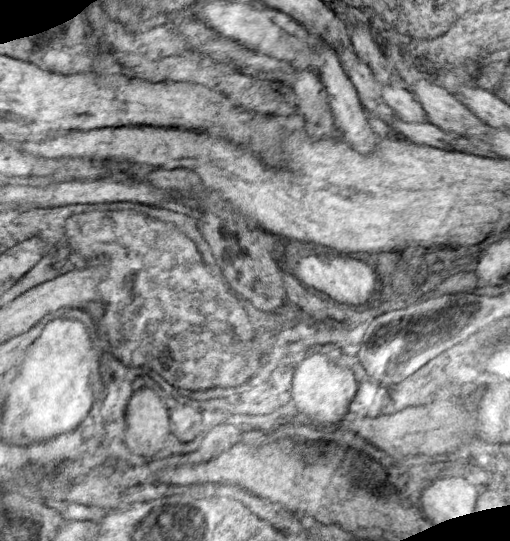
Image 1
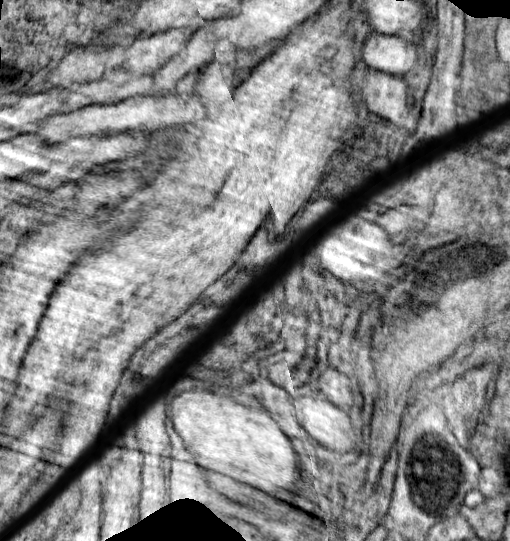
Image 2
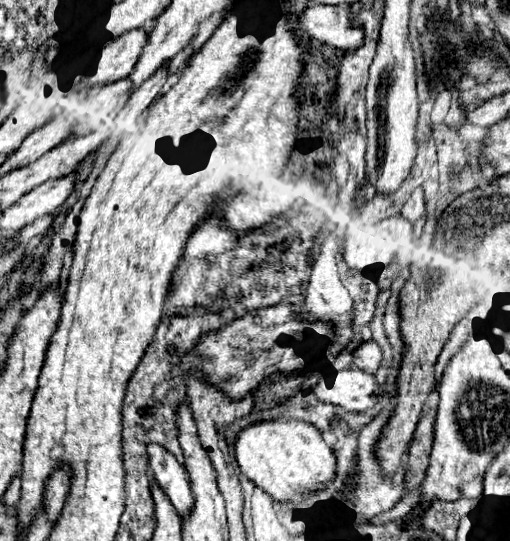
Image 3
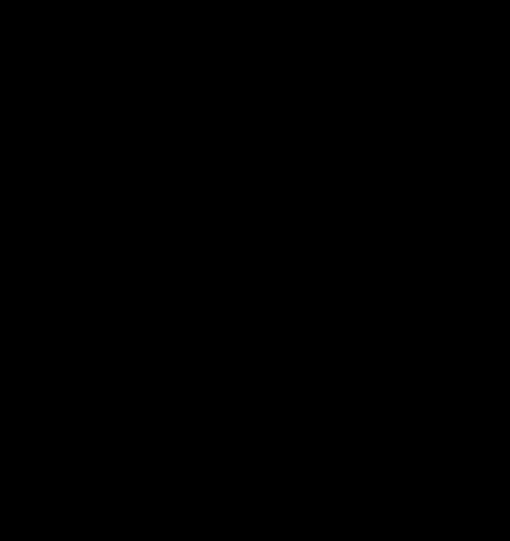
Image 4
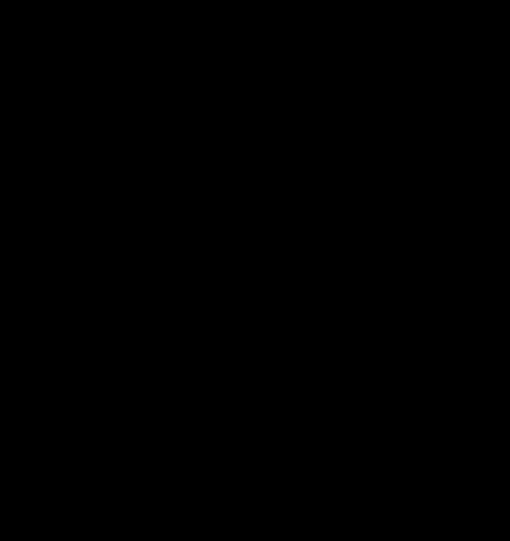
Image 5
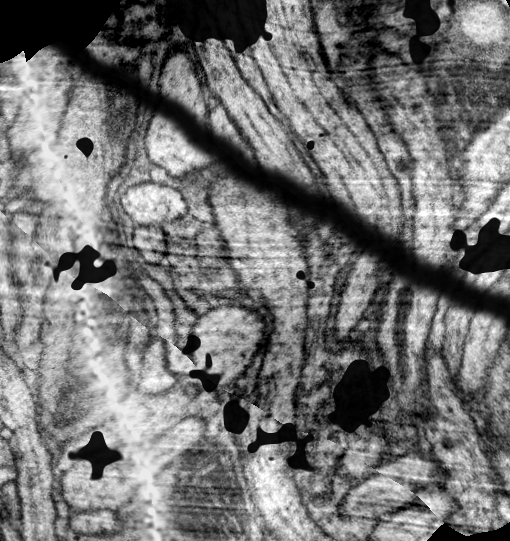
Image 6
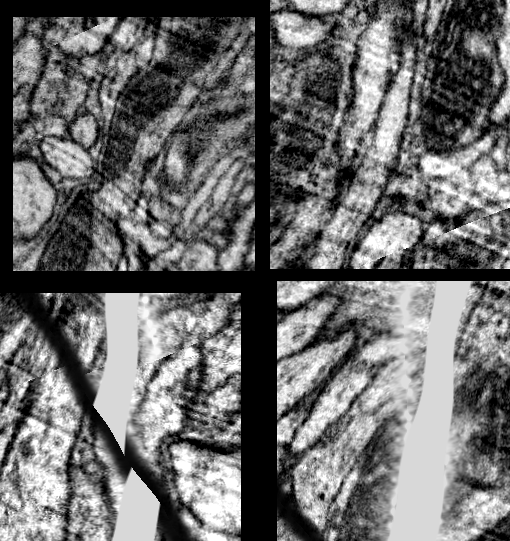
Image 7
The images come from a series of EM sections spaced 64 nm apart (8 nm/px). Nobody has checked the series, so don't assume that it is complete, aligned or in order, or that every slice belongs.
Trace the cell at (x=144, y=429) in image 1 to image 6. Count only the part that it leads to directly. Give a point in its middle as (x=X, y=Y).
(x=149, y=201)

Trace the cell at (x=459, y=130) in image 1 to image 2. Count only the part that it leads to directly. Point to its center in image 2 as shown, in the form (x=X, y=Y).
(x=171, y=8)

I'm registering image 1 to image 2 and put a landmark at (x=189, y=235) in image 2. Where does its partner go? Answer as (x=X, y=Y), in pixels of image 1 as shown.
(x=237, y=162)

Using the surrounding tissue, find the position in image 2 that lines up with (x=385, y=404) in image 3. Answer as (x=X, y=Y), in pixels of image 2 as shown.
(x=351, y=441)

